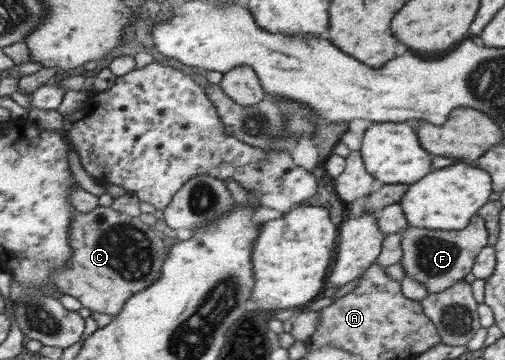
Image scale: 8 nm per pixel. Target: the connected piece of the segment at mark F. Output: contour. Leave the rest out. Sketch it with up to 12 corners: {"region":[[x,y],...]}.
{"region":[[477,213],[461,230],[406,226],[404,275],[428,294],[463,280],[487,245]]}

